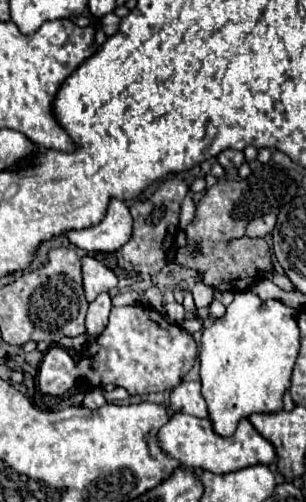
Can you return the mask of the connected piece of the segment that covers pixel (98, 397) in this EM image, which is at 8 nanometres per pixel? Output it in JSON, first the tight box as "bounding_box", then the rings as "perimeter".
{"bounding_box":[83,386,107,410],"perimeter":[[[97,386],[97,388],[89,388],[89,392],[85,394],[85,402],[83,402],[87,408],[91,408],[91,410],[95,410],[95,408],[101,408],[103,404],[107,404],[107,400],[105,400],[105,390],[101,388],[101,386]]]}

